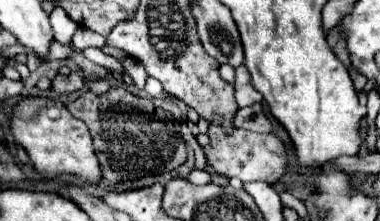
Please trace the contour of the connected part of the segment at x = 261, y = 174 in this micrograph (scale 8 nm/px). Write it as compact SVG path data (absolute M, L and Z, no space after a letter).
M209 125L207 135L211 139L211 143L203 147L203 151L207 153L207 161L219 175L225 175L227 179L237 177L241 181L267 181L273 185L285 173L287 167L285 145L271 133L259 135L253 131L235 129L231 137L223 137L223 129L219 129L219 125Z

